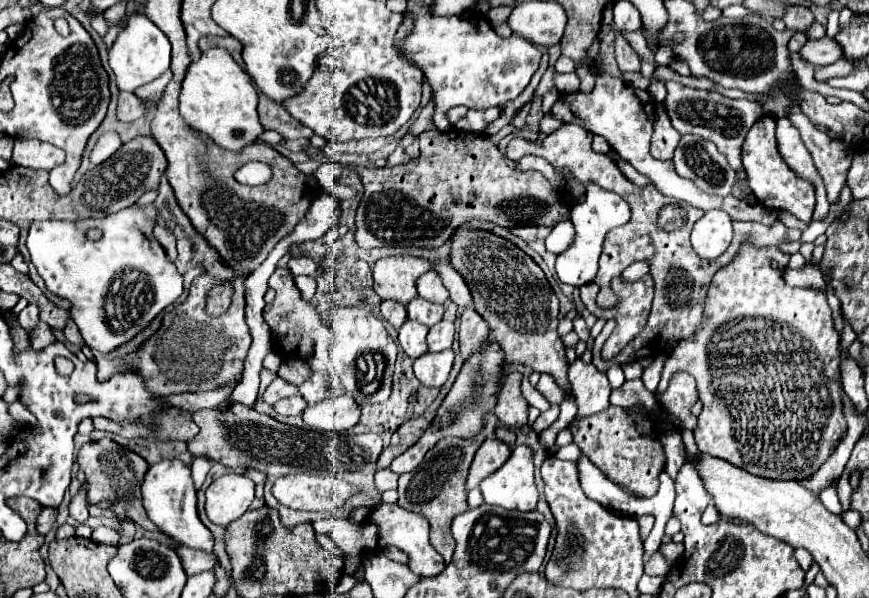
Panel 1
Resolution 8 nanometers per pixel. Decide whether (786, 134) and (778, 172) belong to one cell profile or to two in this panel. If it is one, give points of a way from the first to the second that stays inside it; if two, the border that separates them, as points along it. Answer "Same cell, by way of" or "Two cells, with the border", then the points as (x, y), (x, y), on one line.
Two cells, with the border (776, 118), (775, 136), (783, 160), (799, 178), (813, 185), (816, 206), (812, 219)

